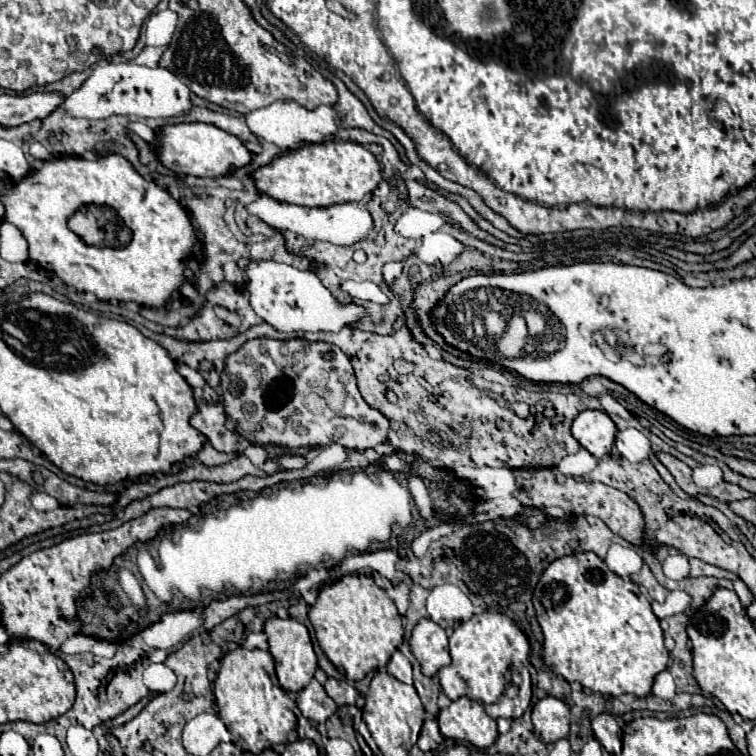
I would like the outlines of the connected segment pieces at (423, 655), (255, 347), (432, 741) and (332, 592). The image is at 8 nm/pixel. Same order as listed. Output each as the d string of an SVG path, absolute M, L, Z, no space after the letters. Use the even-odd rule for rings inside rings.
M422 618L410 636L410 650L422 666L424 676L434 676L442 666L450 664L448 636L444 628L430 618Z
M298 338L248 340L224 360L220 400L226 426L258 446L316 448L340 444L362 452L382 444L388 434L386 418L360 396L350 360L328 342L312 342L306 348Z
M428 720L424 722L422 730L420 730L420 738L418 738L418 746L422 752L430 752L430 750L436 750L438 744L442 742L442 734L438 730L438 724L434 720Z
M364 574L342 576L338 582L320 590L316 604L310 606L308 618L328 660L354 682L362 680L370 670L386 666L404 636L402 618L396 612L394 602Z

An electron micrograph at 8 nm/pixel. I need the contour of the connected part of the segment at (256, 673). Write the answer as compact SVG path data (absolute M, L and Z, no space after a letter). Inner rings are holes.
M238 646L228 652L220 660L214 696L220 718L235 736L235 744L244 751L258 754L258 740L264 740L268 746L286 744L288 732L296 728L296 702L292 702L288 692L278 686L274 660L268 650L248 650Z

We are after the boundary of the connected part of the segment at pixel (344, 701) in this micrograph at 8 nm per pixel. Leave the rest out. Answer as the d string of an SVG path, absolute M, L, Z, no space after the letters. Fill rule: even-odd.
M328 678L326 684L326 693L336 704L341 706L355 705L359 696L358 691L346 680L337 680L336 678Z

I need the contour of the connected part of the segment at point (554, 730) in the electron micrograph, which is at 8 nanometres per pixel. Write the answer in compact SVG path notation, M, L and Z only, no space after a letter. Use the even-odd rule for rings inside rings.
M546 696L532 708L532 724L544 742L566 738L570 730L570 708L566 702L554 696Z

